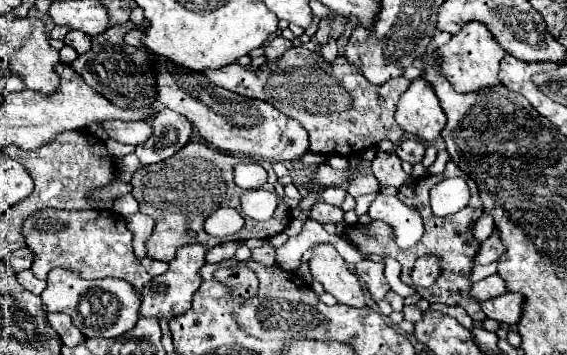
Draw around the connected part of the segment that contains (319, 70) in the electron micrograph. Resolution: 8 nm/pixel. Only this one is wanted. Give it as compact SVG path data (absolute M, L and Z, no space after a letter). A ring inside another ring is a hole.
M296 46L264 66L228 64L226 68L206 70L204 74L216 86L268 102L286 116L298 120L310 136L310 152L318 152L326 158L334 154L350 158L374 148L382 140L398 144L404 136L404 130L394 120L394 112L398 98L410 86L410 80L400 76L382 86L370 84L342 54L338 54L334 62L326 62L320 52Z

